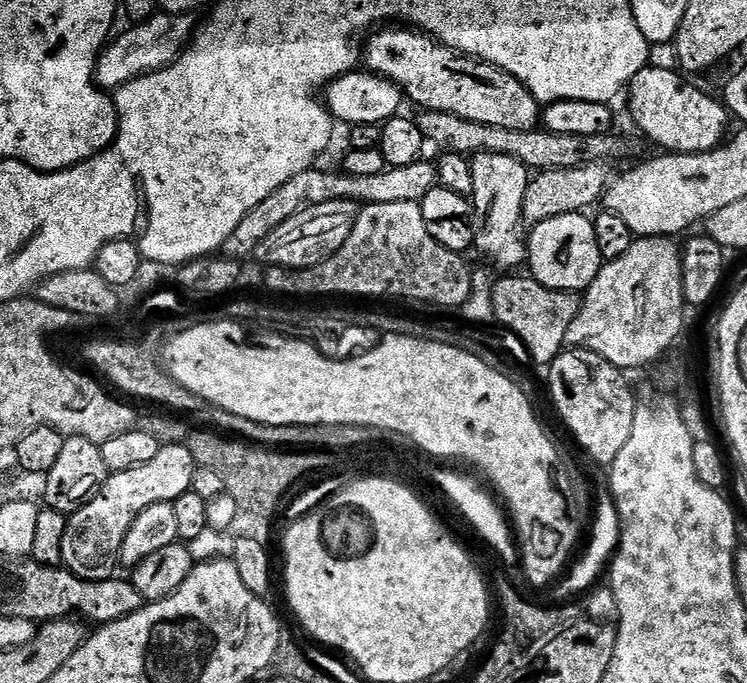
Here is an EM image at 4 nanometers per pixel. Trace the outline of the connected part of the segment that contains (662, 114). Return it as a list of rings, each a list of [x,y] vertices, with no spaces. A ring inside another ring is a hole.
[[[651,66],[638,70],[626,89],[628,112],[632,115],[633,122],[660,147],[657,149],[672,154],[713,152],[725,139],[724,127],[730,121],[730,113],[717,97],[716,101],[702,89],[687,84],[683,78],[685,79],[676,70]]]

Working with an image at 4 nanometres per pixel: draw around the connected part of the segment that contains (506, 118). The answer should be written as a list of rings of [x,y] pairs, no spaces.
[[[388,26],[383,30],[373,31],[367,40],[368,45],[365,43],[362,48],[362,60],[367,71],[375,72],[376,75],[384,76],[397,84],[411,103],[413,100],[414,103],[421,104],[419,106],[421,109],[454,114],[470,122],[482,122],[486,126],[502,126],[506,130],[530,130],[541,123],[542,105],[536,101],[534,94],[530,94],[528,87],[518,82],[518,78],[502,71],[501,68],[495,68],[493,64],[473,60],[471,56],[455,52],[453,48],[445,48],[431,36],[408,26]]]

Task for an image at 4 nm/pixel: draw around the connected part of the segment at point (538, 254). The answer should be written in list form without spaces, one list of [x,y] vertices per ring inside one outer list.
[[[578,212],[562,214],[558,218],[550,218],[535,225],[527,233],[526,247],[527,271],[533,280],[550,290],[583,293],[594,282],[602,265],[598,238],[594,234],[594,223],[587,215]]]

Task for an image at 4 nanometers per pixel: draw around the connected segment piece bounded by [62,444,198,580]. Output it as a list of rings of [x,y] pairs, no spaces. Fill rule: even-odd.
[[[166,444],[160,447],[158,454],[154,454],[150,462],[145,462],[142,466],[134,466],[130,470],[111,473],[97,496],[89,504],[83,505],[68,516],[66,534],[62,534],[63,567],[83,580],[109,579],[113,575],[112,567],[117,567],[120,559],[122,538],[126,538],[126,530],[130,530],[134,518],[150,506],[173,503],[180,495],[189,492],[197,467],[196,459],[185,444]]]

